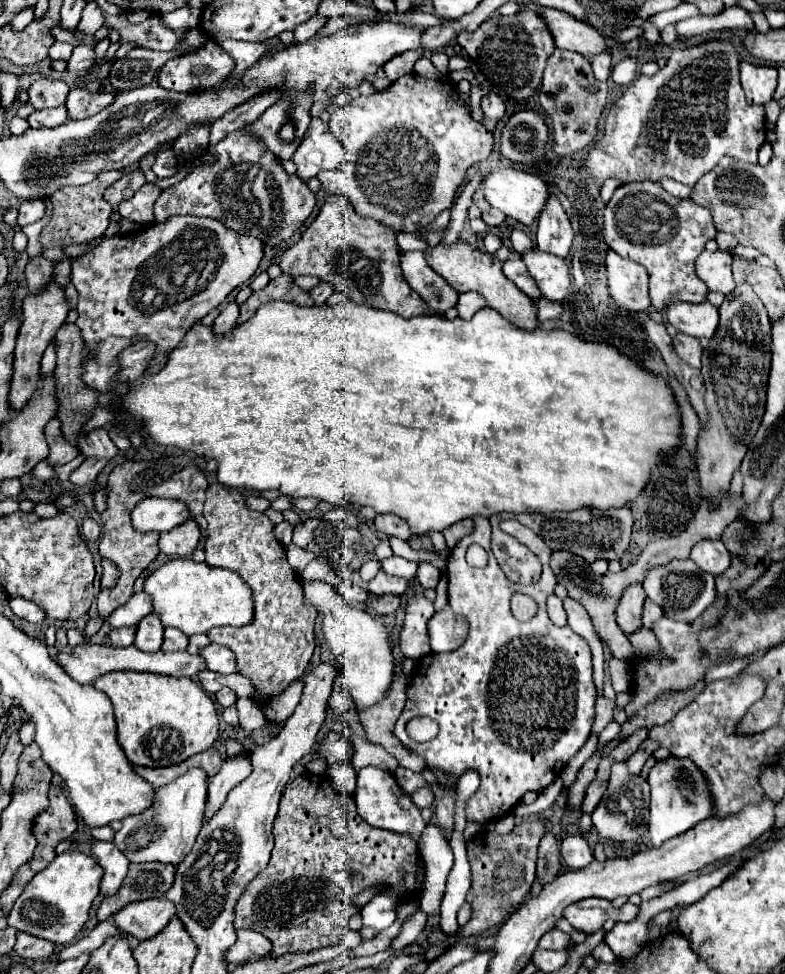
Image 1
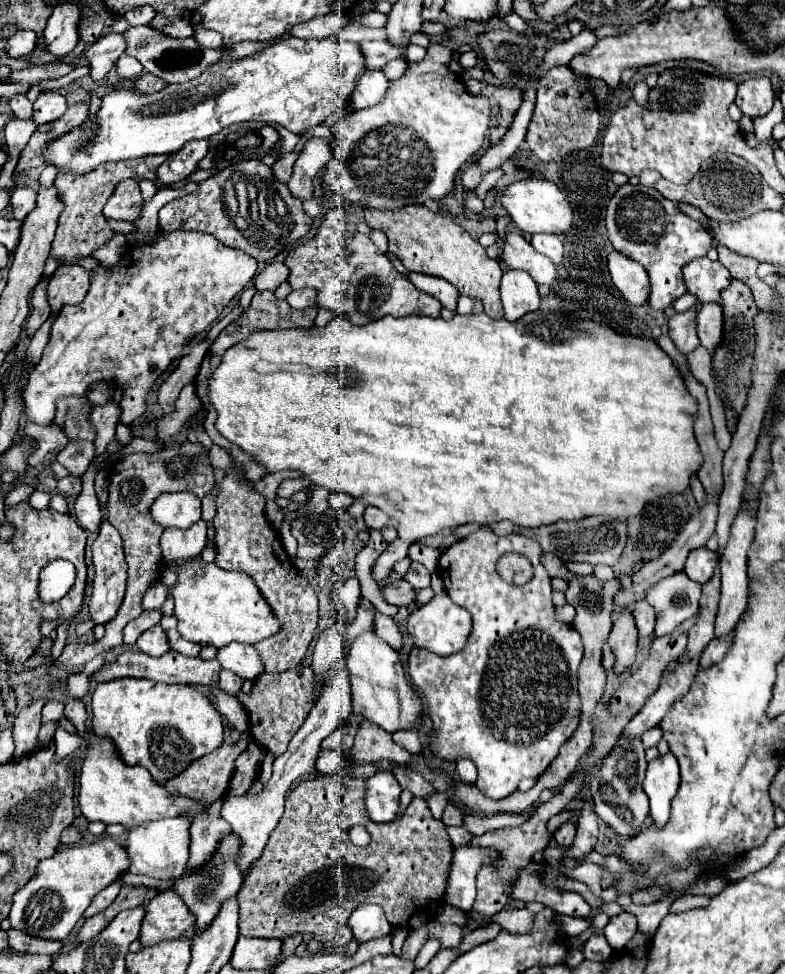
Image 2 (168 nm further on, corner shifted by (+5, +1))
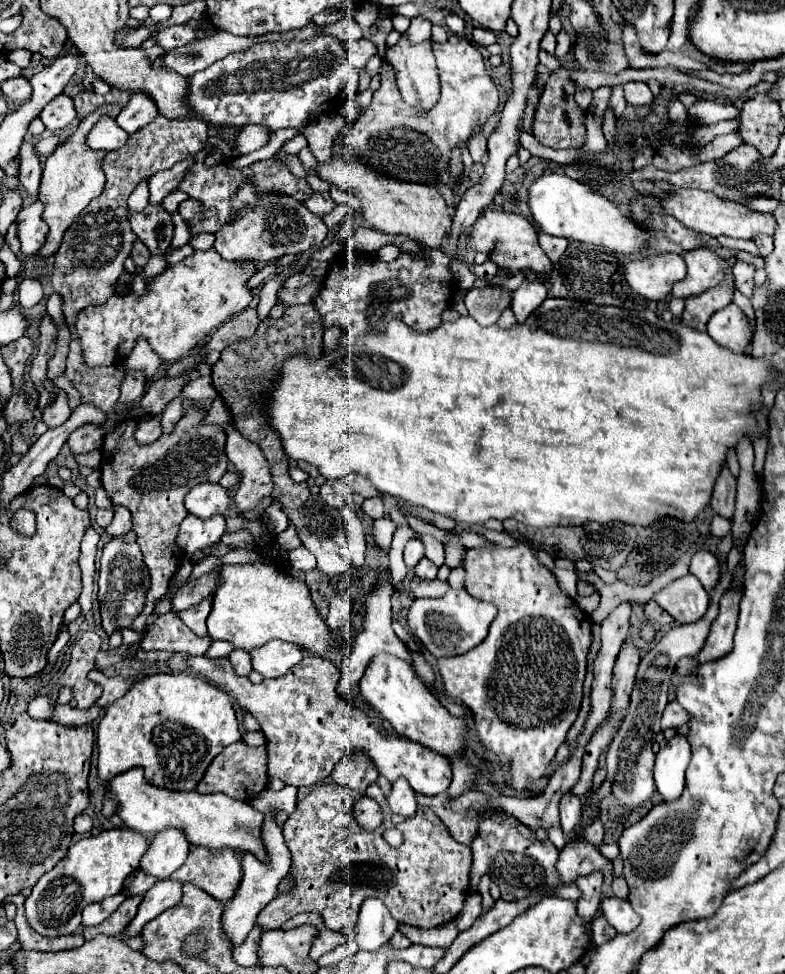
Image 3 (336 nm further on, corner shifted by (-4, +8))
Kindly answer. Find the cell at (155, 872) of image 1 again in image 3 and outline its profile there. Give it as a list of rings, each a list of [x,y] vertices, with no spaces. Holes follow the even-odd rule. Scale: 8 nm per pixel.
[[[129,896],[105,922],[101,922],[101,924],[97,924],[97,926],[87,926],[87,928],[83,930],[83,938],[85,938],[85,940],[93,940],[93,938],[99,936],[99,934],[117,936],[117,934],[131,922],[131,918],[135,916],[139,902],[141,902],[141,896]]]

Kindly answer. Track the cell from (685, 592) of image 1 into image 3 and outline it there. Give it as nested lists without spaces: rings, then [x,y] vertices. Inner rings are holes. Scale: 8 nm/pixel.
[[[691,574],[669,582],[653,598],[665,612],[673,616],[677,624],[697,622],[699,616],[703,616],[709,608],[707,590]]]

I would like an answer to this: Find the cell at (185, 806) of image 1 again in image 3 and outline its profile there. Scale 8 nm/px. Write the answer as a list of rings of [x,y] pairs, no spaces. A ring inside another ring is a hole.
[[[179,828],[161,830],[149,844],[149,850],[141,858],[141,868],[151,876],[163,880],[171,872],[183,866],[191,850],[187,836]]]

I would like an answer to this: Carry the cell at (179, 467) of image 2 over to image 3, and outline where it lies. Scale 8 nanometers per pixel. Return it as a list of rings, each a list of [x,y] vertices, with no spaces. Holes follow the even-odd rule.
[[[189,406],[187,414],[175,424],[171,434],[163,434],[153,444],[137,444],[129,434],[129,420],[123,420],[111,436],[105,436],[101,452],[101,484],[109,492],[113,504],[121,504],[131,512],[133,532],[141,546],[145,564],[149,568],[151,586],[145,596],[143,612],[133,620],[131,630],[141,632],[155,602],[167,592],[173,574],[177,572],[183,552],[176,543],[181,520],[188,515],[184,497],[195,484],[219,482],[227,472],[225,432],[217,426],[201,424],[205,410]]]

